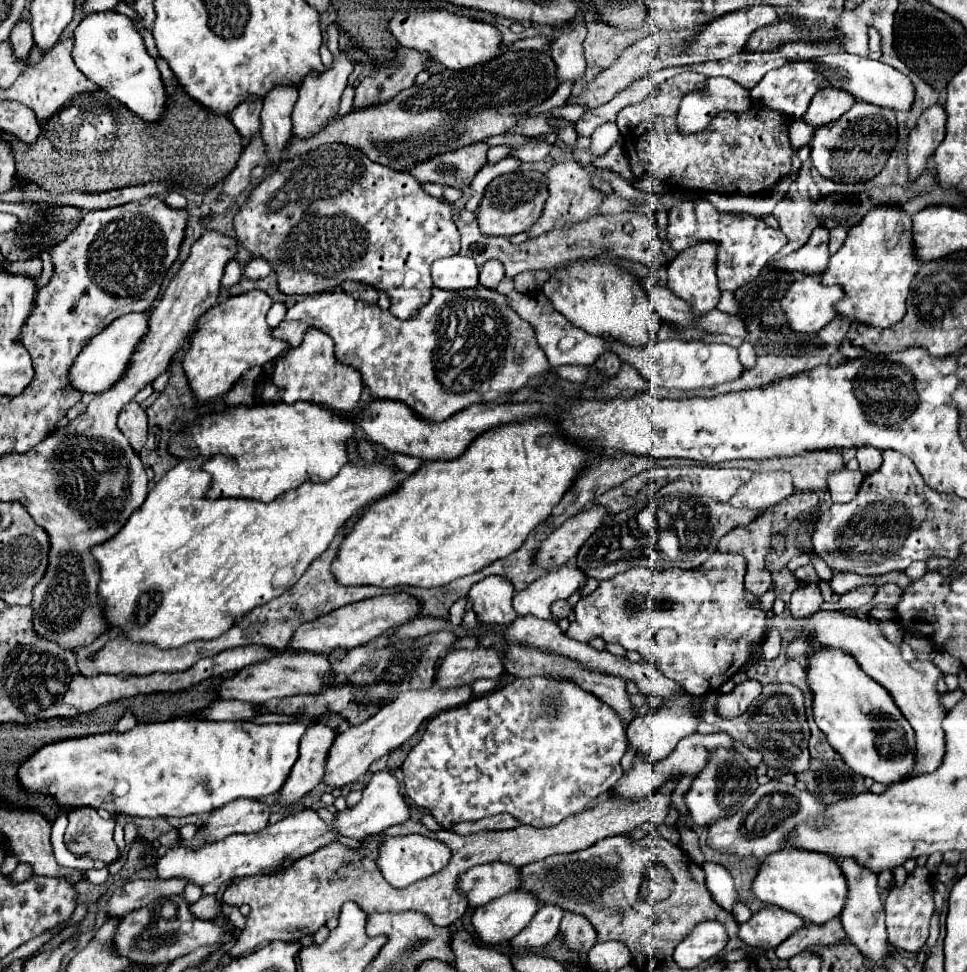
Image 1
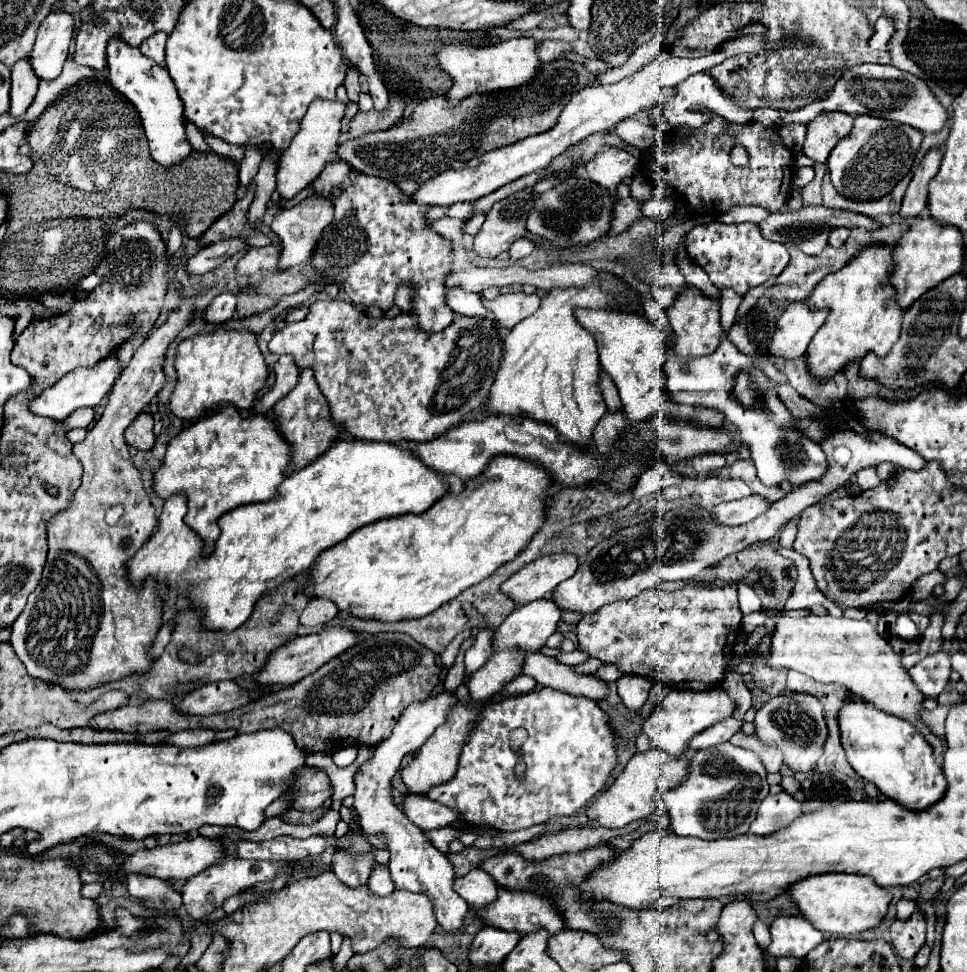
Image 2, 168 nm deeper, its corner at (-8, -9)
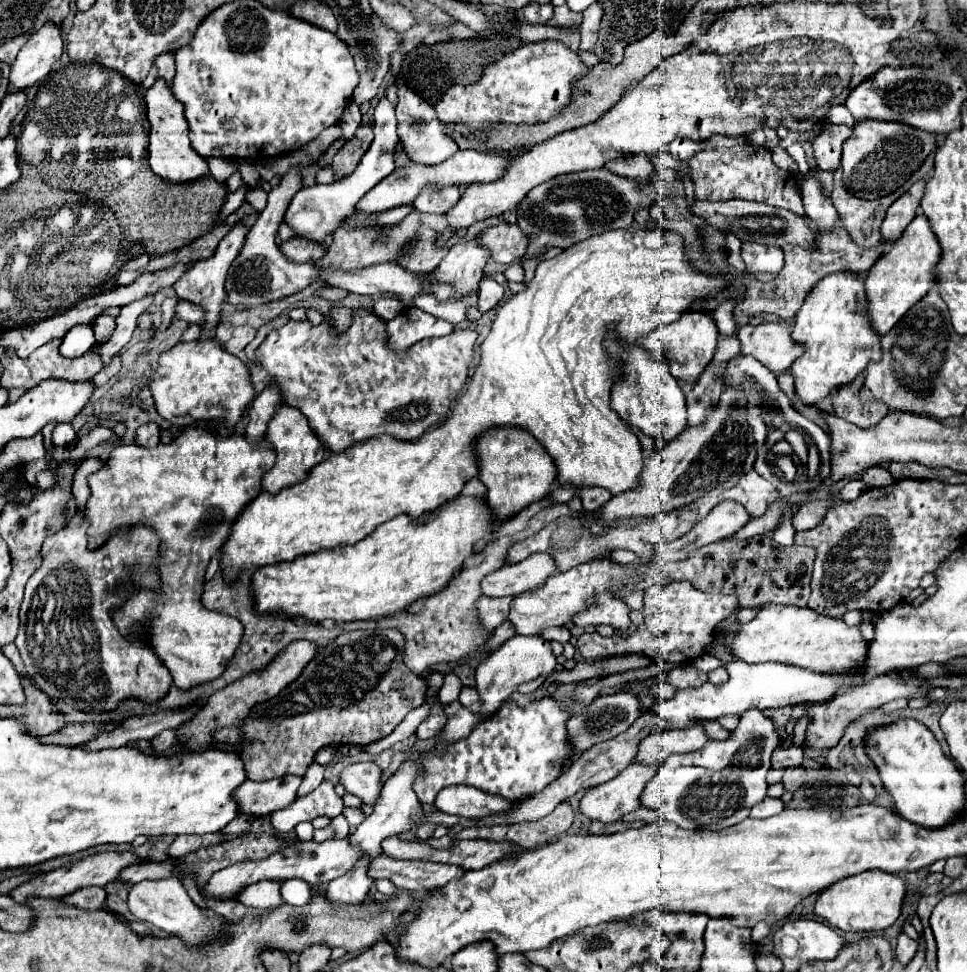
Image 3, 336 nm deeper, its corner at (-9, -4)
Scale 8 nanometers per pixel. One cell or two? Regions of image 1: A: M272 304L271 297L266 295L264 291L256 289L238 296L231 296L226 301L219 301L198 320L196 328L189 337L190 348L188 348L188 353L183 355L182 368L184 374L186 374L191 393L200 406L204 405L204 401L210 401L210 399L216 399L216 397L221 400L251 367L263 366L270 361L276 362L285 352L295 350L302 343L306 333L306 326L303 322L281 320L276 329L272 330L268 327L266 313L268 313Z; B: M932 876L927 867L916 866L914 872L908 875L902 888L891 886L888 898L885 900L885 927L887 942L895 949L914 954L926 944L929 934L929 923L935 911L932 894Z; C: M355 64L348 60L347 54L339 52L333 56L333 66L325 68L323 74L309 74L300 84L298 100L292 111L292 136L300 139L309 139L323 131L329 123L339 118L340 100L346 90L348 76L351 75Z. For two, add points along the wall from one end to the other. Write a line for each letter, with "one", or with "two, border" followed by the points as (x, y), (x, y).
A: two, border (272, 330), (271, 335), (274, 338), (279, 338), (288, 350)
B: one
C: one

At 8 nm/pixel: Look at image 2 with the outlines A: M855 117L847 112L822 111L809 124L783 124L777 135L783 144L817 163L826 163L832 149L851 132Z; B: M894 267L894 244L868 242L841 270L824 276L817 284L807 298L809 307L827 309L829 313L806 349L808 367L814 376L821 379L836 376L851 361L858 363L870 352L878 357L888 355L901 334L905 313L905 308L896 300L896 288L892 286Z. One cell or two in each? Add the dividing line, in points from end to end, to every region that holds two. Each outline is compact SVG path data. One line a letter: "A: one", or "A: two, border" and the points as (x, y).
A: two, border (807, 124), (804, 138), (800, 151)
B: one

